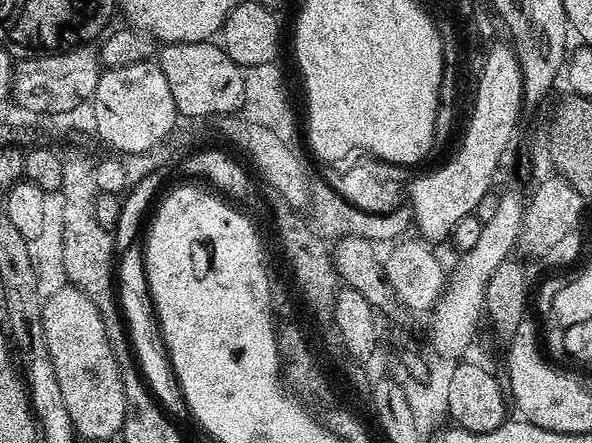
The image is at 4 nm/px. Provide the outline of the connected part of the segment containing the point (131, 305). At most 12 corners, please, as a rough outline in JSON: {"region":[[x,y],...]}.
{"region":[[142,248],[117,261],[117,300],[139,372],[172,418],[185,413]]}

